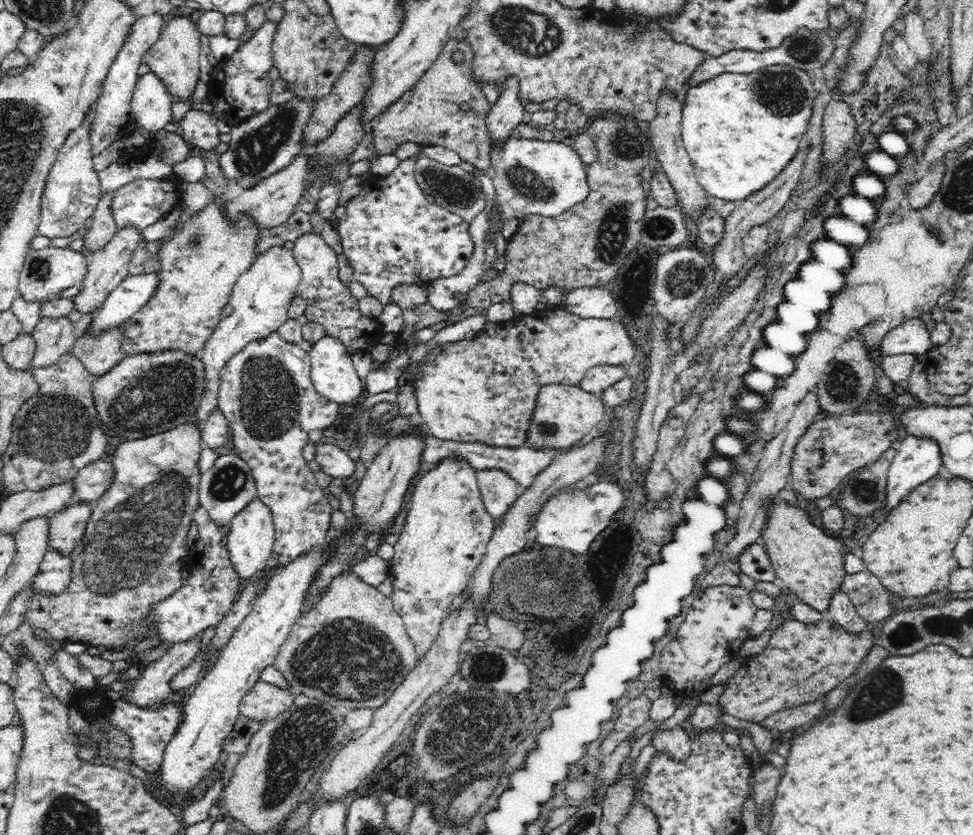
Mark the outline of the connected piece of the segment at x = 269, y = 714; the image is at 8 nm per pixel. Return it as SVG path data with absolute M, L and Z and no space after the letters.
M259 680L242 697L239 714L258 721L276 719L292 702L294 695L288 689Z

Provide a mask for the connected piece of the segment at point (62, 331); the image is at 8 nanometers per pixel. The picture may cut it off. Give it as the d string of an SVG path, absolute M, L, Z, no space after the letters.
M65 316L41 318L31 334L36 341L32 368L53 365L77 339L72 322Z

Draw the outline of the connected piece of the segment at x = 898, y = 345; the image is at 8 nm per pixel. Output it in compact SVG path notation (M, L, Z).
M920 317L904 321L886 333L880 344L880 351L884 358L886 355L895 354L926 354L934 347L930 334L926 322Z

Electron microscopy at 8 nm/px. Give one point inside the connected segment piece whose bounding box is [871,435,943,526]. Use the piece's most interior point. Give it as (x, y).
(918, 460)

